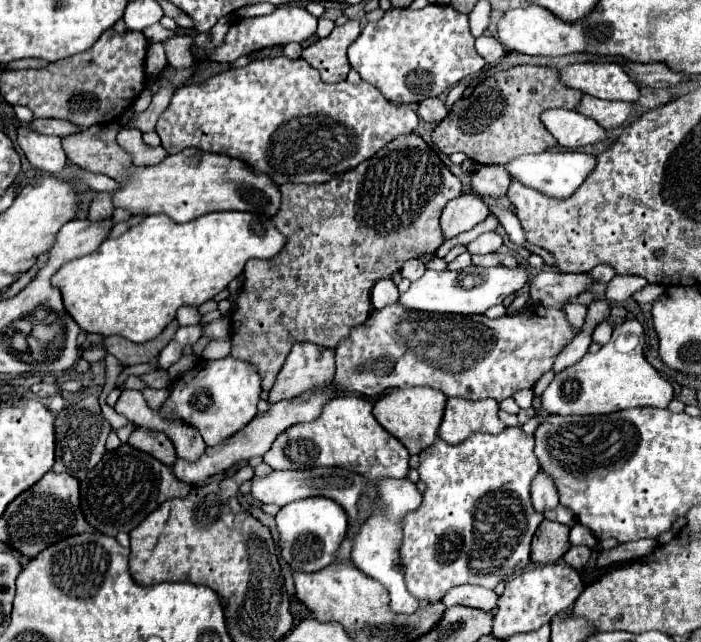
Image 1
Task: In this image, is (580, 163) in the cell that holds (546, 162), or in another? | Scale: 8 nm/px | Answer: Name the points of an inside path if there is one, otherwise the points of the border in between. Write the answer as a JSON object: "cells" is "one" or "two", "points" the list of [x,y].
{"cells":"one","points":[[560,173]]}

